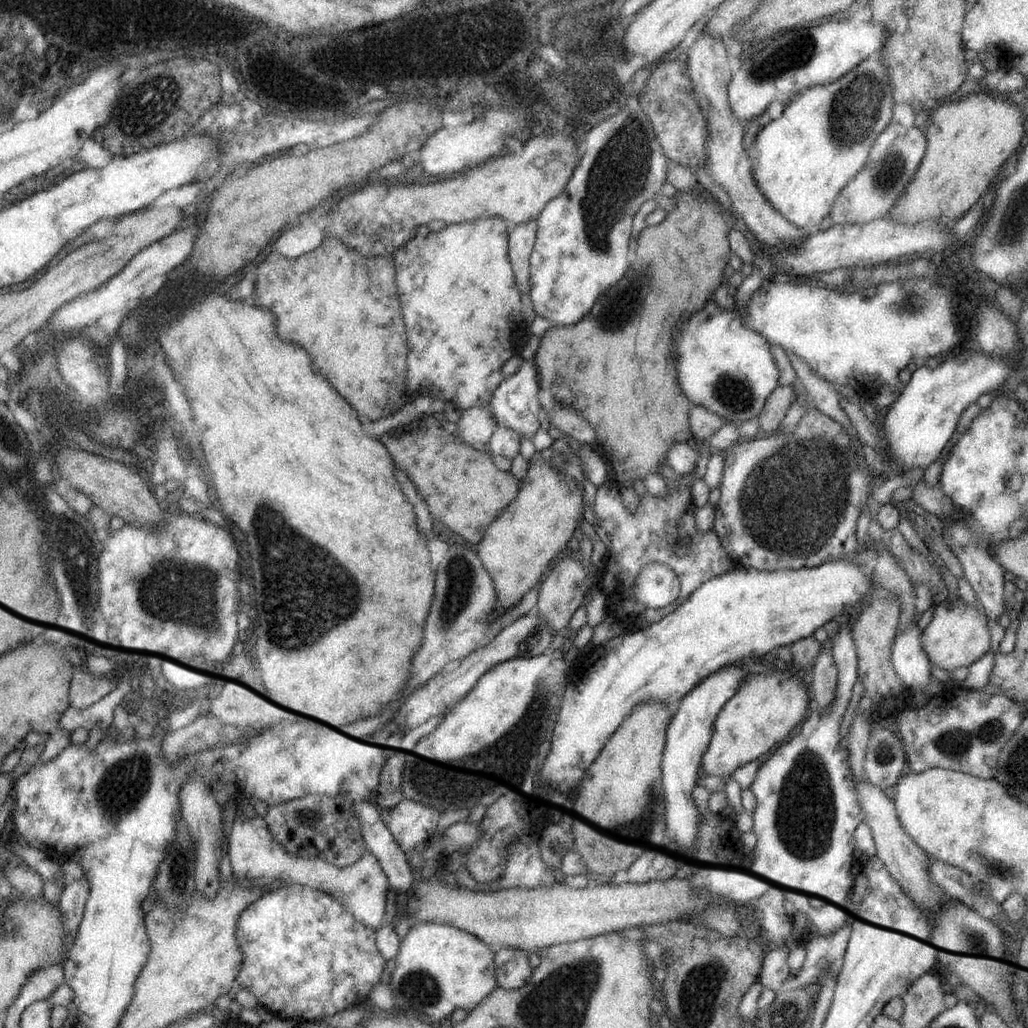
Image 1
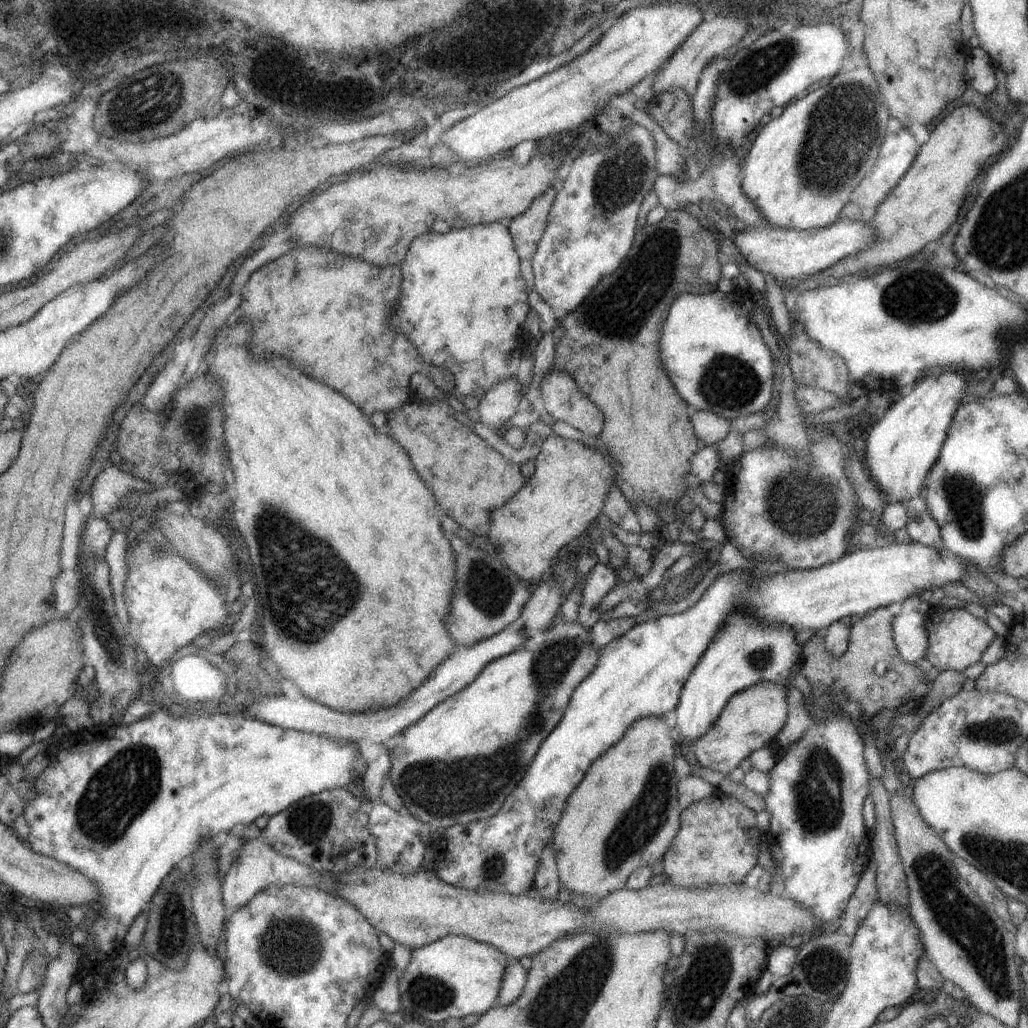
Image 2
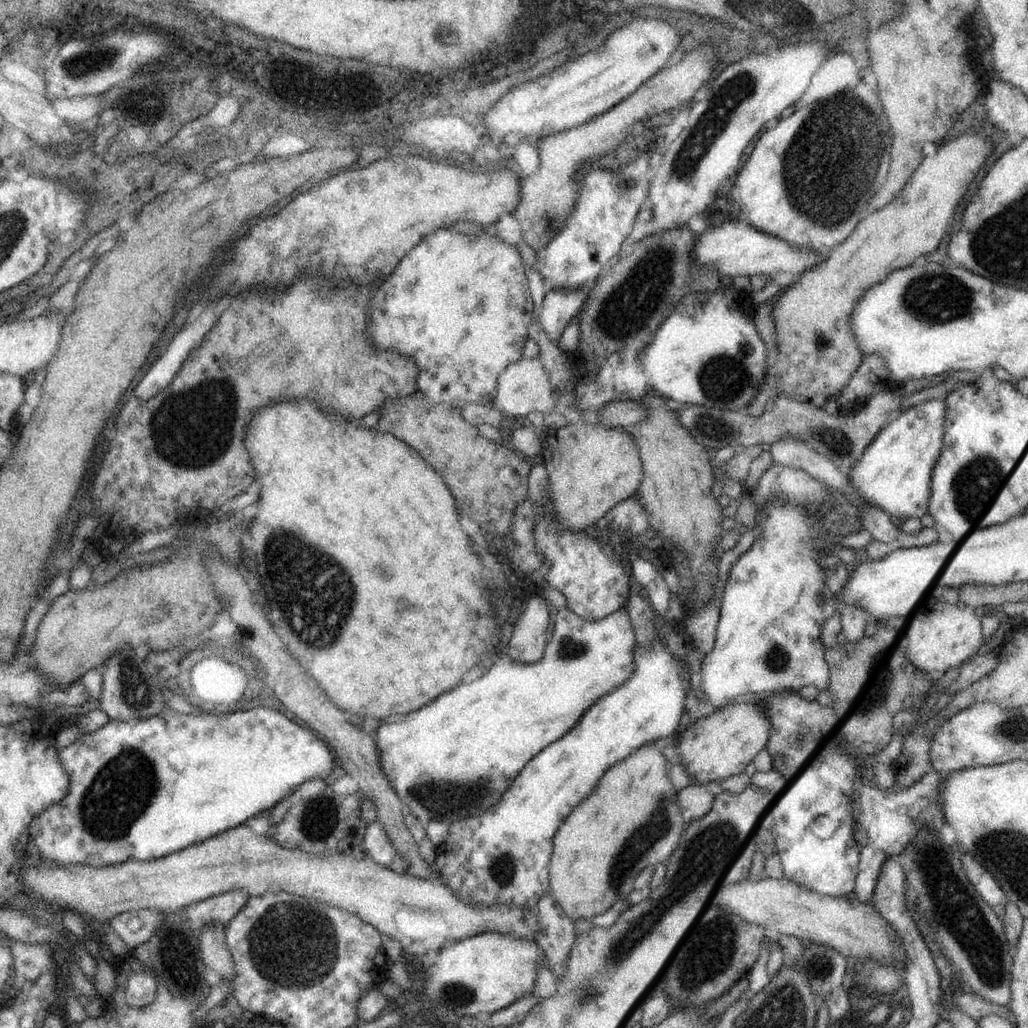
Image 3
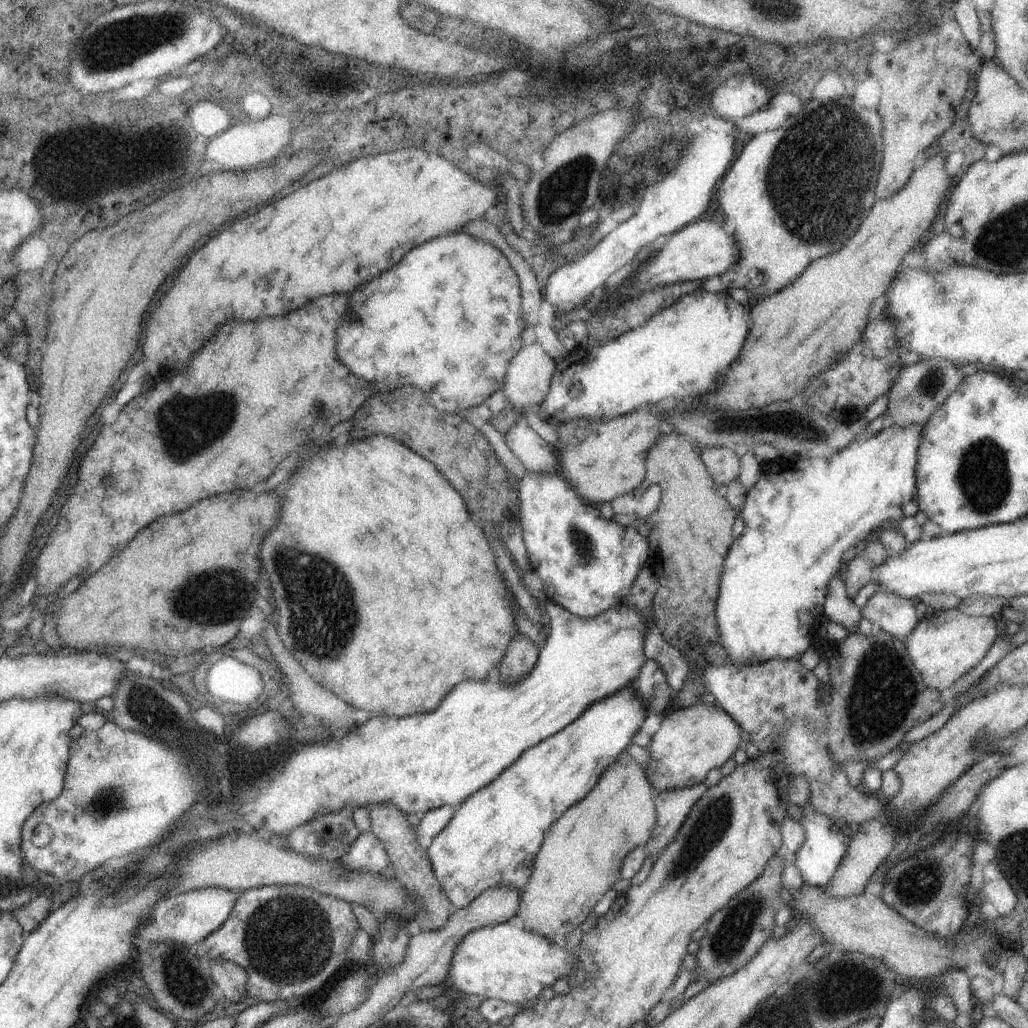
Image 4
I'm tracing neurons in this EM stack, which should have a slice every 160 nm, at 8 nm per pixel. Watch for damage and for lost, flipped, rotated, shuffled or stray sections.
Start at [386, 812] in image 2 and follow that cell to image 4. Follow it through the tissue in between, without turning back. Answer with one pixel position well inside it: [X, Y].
[367, 855]

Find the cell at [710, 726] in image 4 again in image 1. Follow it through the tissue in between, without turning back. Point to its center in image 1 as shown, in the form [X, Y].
[763, 710]

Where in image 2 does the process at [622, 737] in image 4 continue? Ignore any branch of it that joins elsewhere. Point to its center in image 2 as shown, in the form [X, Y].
[639, 675]

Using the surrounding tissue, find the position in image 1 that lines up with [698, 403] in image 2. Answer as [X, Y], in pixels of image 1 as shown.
[697, 406]

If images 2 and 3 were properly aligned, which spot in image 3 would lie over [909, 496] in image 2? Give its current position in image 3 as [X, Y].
[917, 501]

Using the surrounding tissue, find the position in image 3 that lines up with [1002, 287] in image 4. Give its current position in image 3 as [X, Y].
[1010, 292]

